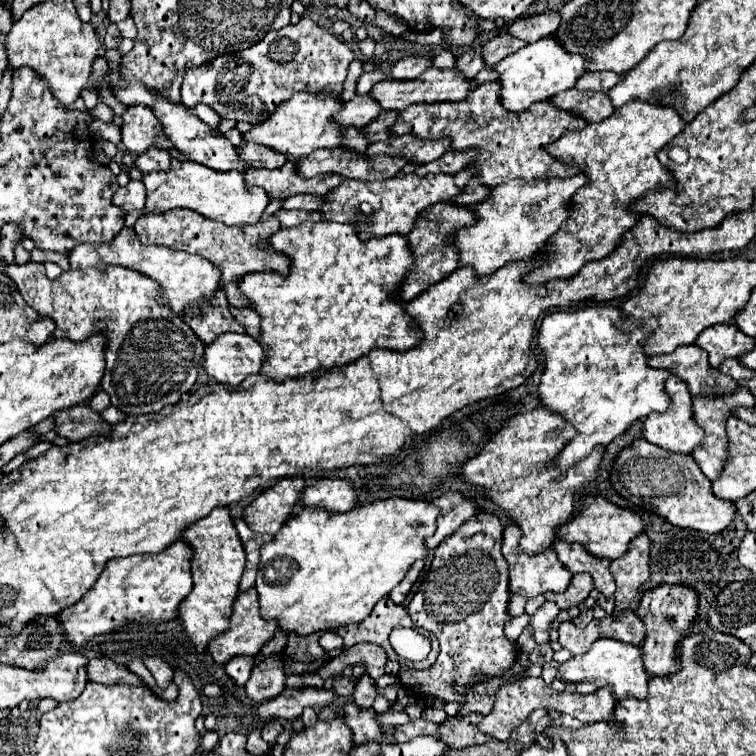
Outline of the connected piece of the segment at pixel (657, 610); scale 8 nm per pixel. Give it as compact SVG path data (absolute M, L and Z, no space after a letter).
M659 584L643 594L641 604L635 612L647 628L647 638L641 644L641 650L645 654L645 668L649 668L649 674L669 676L681 670L677 644L691 634L691 628L699 618L699 594L685 584Z

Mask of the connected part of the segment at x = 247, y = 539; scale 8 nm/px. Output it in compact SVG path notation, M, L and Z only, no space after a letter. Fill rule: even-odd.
M239 518L235 522L237 530L239 530L239 538L243 542L243 548L245 548L245 554L247 554L247 566L245 566L245 574L241 578L241 590L249 590L253 584L255 584L255 574L257 574L257 564L259 564L259 558L261 558L261 546L271 542L273 538L269 534L257 534L253 532L247 522L243 518Z

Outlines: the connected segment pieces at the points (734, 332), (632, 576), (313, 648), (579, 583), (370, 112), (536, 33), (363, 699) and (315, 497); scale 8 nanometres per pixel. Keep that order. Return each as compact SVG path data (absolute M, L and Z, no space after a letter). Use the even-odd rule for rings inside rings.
M717 324L705 328L695 340L709 354L709 364L719 368L725 358L739 358L755 348L755 338L743 334L735 324Z
M647 534L637 536L629 544L627 556L611 562L611 572L617 582L615 590L615 610L621 612L629 608L641 590L641 586L649 580L649 548L651 540Z
M297 632L289 634L287 648L283 652L285 674L311 674L317 672L327 660L331 660L337 652L325 652L319 646L319 632L311 632L309 636L301 636Z
M583 572L583 574L573 576L573 580L571 580L571 584L569 584L569 588L565 592L561 592L561 594L547 592L545 598L555 602L561 610L567 610L569 606L579 606L589 596L591 590L593 590L593 576Z
M367 94L367 96L355 96L353 100L345 102L345 108L341 110L341 116L337 116L337 120L341 120L341 124L345 126L369 124L377 120L379 114L381 114L381 104L377 104L377 100Z
M543 12L527 18L517 18L515 22L507 24L507 28L509 28L509 34L523 38L527 42L535 42L553 34L559 28L559 24L561 24L559 12Z
M363 674L357 688L355 688L355 694L353 694L355 704L361 706L361 708L371 708L373 700L377 698L377 692L379 692L379 688L377 688L375 680L369 674Z
M323 478L305 488L301 502L305 506L327 508L333 512L347 512L349 508L355 506L357 494L353 482L349 482L347 478L337 478L337 480Z

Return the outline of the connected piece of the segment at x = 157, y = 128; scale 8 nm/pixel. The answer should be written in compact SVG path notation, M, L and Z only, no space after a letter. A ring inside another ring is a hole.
M141 104L127 108L123 114L121 140L131 156L141 156L141 152L147 152L149 146L161 146L163 150L173 148L153 110Z

